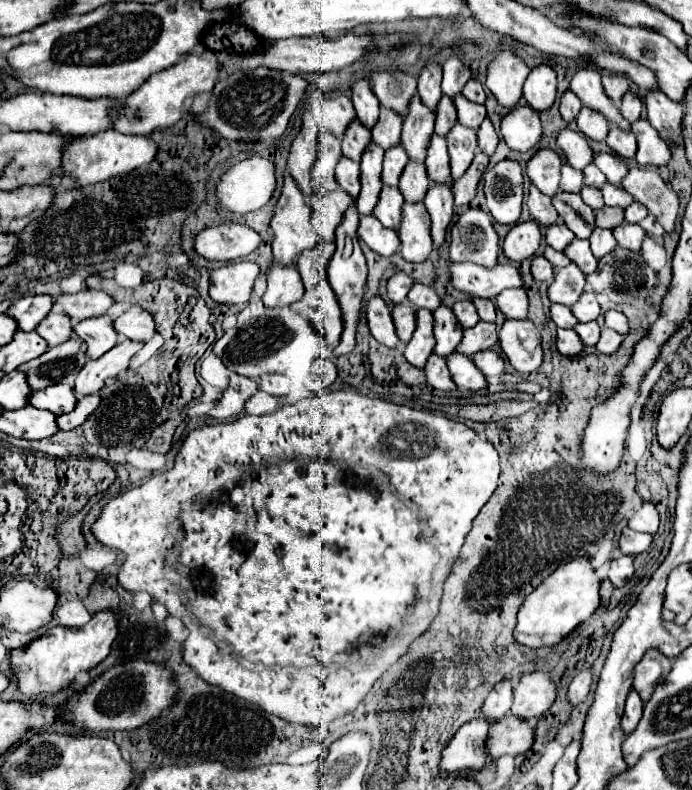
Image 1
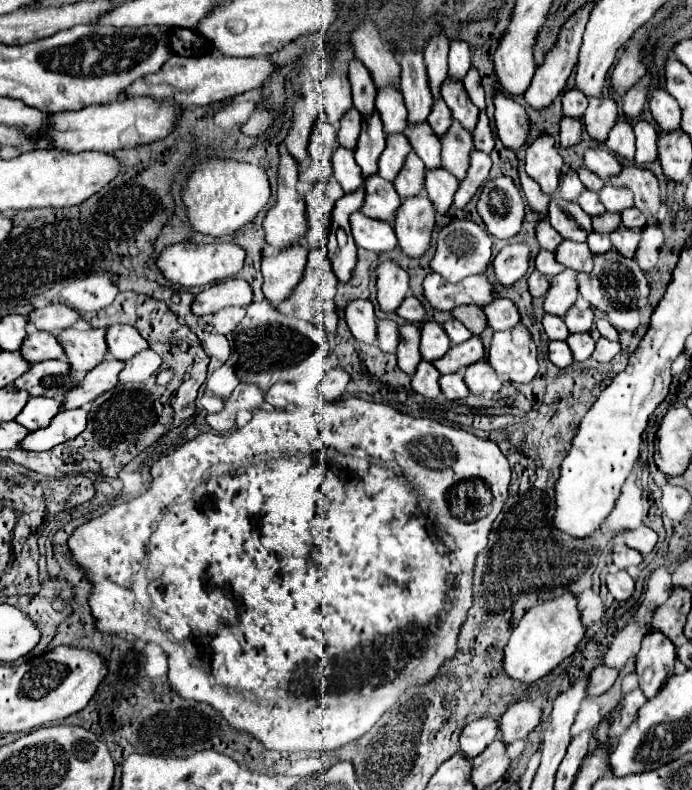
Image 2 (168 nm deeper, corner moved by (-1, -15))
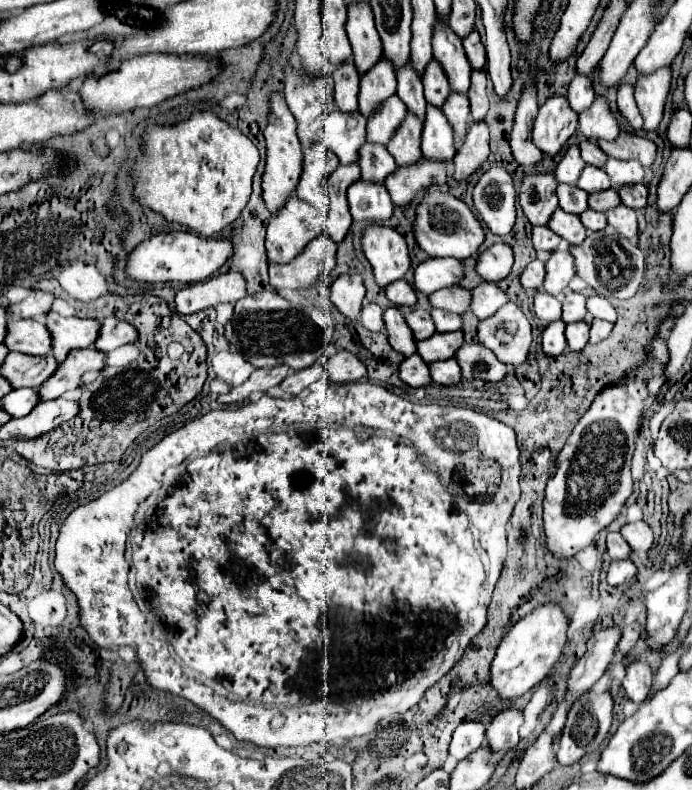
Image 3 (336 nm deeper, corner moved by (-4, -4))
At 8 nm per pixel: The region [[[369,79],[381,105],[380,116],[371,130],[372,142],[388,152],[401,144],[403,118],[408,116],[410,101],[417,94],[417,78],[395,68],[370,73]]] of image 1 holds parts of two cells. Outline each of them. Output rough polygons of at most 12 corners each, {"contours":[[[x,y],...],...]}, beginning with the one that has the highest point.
{"contours":[[[403,70],[370,73],[381,107],[409,113],[417,78]],[[381,107],[372,142],[385,152],[401,144],[403,118]]]}

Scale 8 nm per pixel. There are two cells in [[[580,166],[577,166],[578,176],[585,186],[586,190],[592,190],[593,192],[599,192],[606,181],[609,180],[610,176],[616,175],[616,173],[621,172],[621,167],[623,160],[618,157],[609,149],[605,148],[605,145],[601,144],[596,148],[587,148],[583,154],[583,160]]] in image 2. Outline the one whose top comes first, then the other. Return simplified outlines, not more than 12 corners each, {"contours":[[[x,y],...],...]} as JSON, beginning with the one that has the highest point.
{"contours":[[[605,145],[587,148],[582,164],[603,181],[621,172],[623,160]],[[581,164],[577,169],[586,190],[599,192],[606,184]]]}

